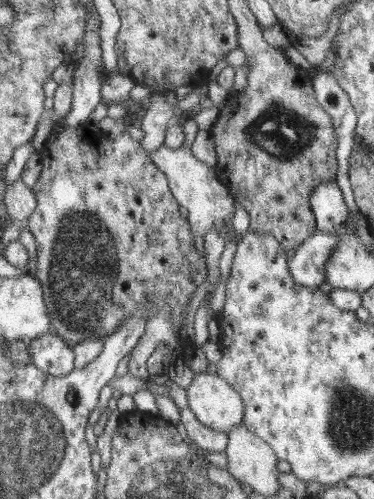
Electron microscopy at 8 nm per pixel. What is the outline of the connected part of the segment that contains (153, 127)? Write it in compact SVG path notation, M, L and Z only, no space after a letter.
M154 93L141 125L142 131L144 131L144 139L140 145L146 153L151 154L151 151L164 145L167 127L175 121L172 117L172 109L166 105L164 96L160 93Z

